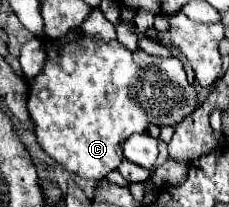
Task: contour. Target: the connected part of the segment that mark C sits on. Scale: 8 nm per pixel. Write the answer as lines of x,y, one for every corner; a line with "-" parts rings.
67,32
57,40
47,40
45,48
47,62
43,72
31,82
27,110
35,124
39,146
77,176
91,180
105,178
123,160
123,142
131,134
145,132
149,122
157,126
177,126
195,110
195,88
187,82
183,64
177,58
149,56
141,50
129,52
117,40
101,42
75,32

